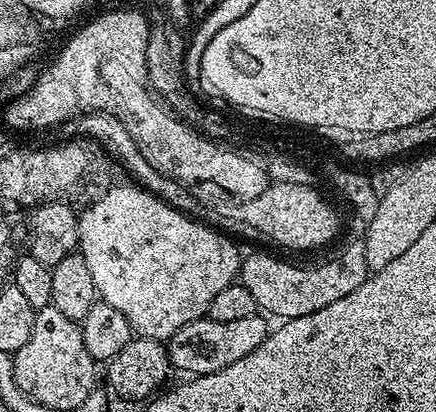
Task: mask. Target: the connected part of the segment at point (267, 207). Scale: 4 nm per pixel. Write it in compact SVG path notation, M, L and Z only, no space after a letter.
M298 182L269 183L258 198L250 198L242 206L243 223L254 226L261 237L273 240L284 248L293 248L296 252L304 252L307 248L320 248L328 244L336 236L340 228L340 220L336 212L324 201L324 196L311 183Z

